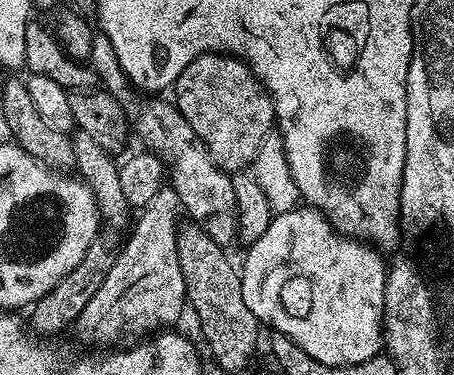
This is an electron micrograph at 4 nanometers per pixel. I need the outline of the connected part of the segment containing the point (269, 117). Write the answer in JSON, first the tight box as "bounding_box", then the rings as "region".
{"bounding_box":[171,53,275,171],"region":[[[228,53],[199,55],[178,75],[171,93],[177,110],[191,123],[191,131],[199,135],[217,166],[226,171],[245,171],[252,166],[275,118],[271,95],[244,59]]]}

